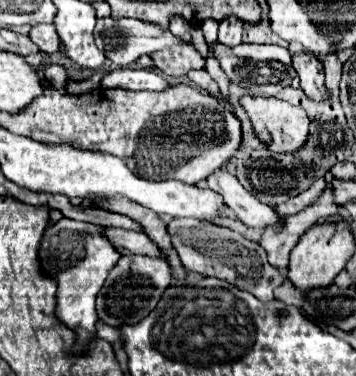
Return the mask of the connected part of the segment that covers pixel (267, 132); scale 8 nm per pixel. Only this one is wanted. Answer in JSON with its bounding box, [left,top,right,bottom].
[241,96,309,154]

